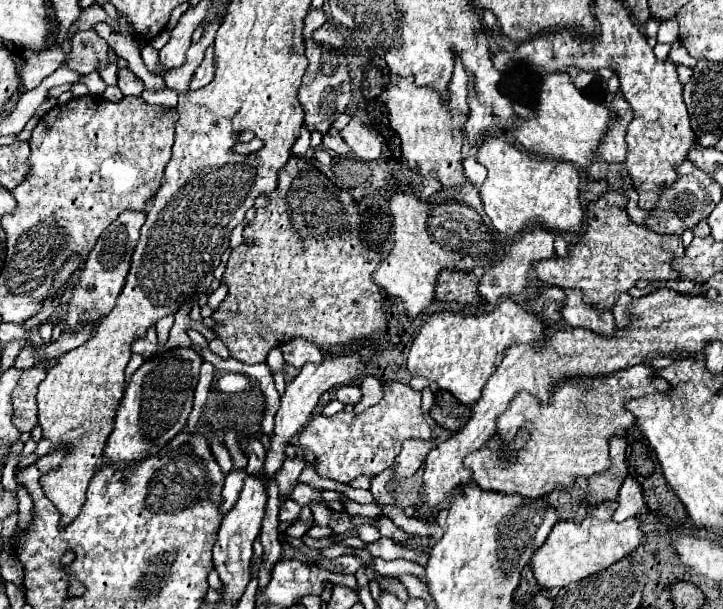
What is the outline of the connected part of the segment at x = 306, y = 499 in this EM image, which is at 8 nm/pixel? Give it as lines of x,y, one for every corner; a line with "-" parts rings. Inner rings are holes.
298,483
296,489
292,491
292,499
298,503
298,505
312,505
312,503
324,503
322,497
320,497
320,491
306,485
306,483

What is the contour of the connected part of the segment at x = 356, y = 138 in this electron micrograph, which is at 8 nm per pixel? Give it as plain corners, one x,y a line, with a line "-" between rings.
352,119
342,131
340,131
342,139
346,141
346,145
350,147
350,151
354,155
358,155
362,161
372,161
380,157
380,141
378,137
372,133
370,127
366,127
362,121

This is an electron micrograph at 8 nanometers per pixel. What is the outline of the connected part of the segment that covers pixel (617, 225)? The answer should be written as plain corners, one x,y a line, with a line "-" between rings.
610,191
588,205
588,225
582,239
570,249
566,259
544,259
536,263
538,279
562,289
580,289
586,303
592,303
598,313
612,311
618,297
636,287
640,279
680,279
672,269
676,257
684,257
686,249
680,235
660,235
630,221
626,213
628,197

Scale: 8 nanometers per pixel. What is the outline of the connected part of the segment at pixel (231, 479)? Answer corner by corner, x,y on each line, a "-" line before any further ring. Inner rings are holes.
236,467
228,473
224,489
222,489
222,497
224,497
224,503
220,505
222,513
232,509
232,503
236,503
236,495
240,495
240,487
242,487
242,481
246,475
248,475
246,469
236,469

